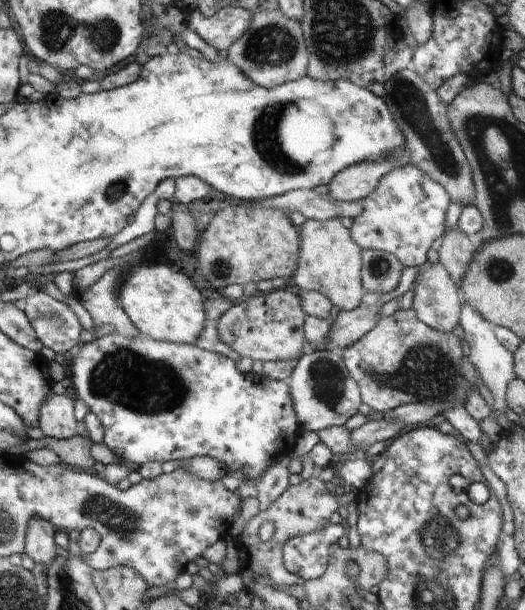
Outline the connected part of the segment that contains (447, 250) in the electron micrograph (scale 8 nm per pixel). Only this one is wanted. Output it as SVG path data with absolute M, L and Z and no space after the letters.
M459 226L452 227L441 237L438 261L449 272L451 279L460 287L476 247L472 239Z

